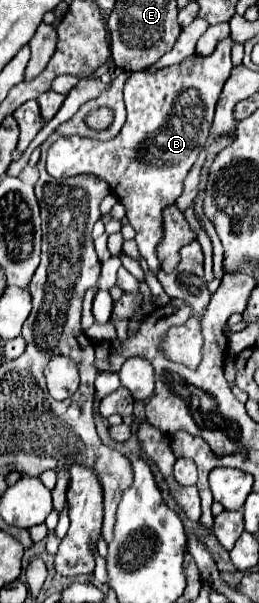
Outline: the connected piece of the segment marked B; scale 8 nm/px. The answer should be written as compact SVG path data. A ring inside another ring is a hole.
M228 37L220 41L216 51L208 57L192 55L156 73L132 73L124 87L128 117L122 131L112 141L70 135L60 137L48 149L46 169L52 177L66 179L92 173L108 181L112 193L126 207L126 217L136 229L140 253L154 273L161 267L156 245L162 241L162 209L176 203L182 195L182 181L206 143L216 101L232 71L230 49L232 39Z

